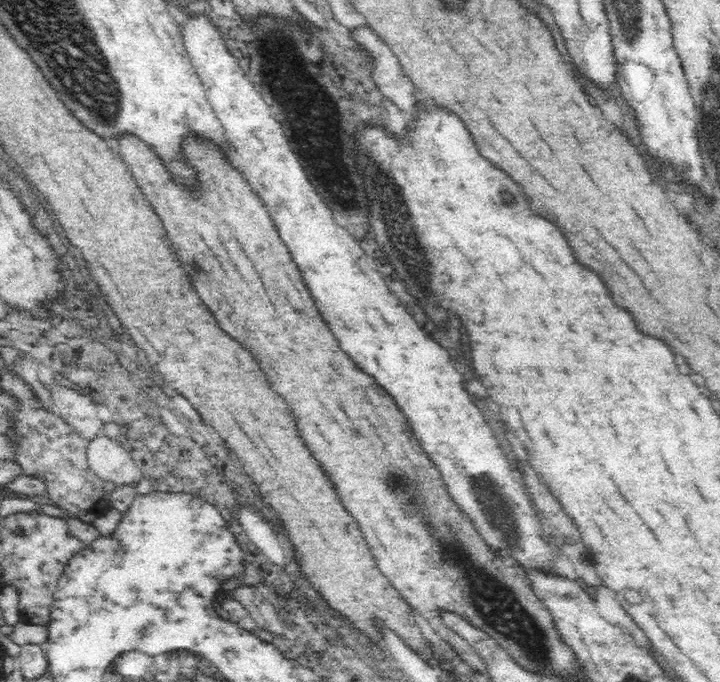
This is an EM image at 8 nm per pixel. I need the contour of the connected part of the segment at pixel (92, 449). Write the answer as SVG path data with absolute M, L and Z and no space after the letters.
M98 436L86 446L87 464L94 474L117 487L138 483L140 468L135 465L130 454L120 452L122 448L116 440L108 436Z

